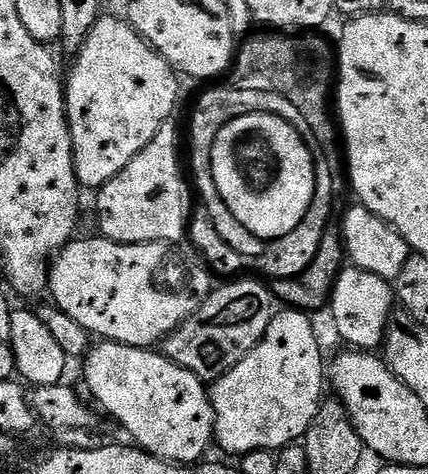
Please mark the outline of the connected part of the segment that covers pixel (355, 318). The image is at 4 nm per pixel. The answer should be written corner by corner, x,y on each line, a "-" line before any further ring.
342,268
333,288
331,310
339,327
341,340
346,346
357,351
380,350
385,344
385,329
389,325
389,318
395,312
394,286
379,275
371,275
371,271

